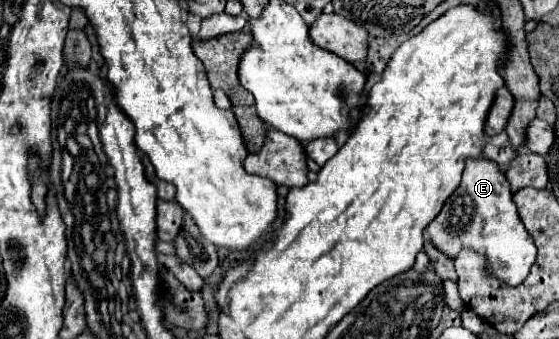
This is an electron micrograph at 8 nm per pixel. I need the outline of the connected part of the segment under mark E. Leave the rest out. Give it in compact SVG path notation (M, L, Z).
M484 158L466 160L462 182L446 202L456 202L456 222L448 214L436 216L430 226L426 226L430 242L448 258L456 258L462 248L474 250L486 258L484 270L488 276L494 276L510 286L518 286L520 282L524 282L536 260L536 246L522 220L518 218L510 184L504 172L500 172L498 164Z

